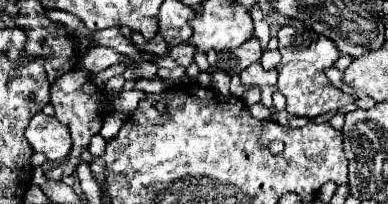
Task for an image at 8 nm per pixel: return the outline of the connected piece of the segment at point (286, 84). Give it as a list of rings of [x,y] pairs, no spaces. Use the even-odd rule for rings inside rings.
[[[295,22],[291,26],[283,26],[277,32],[277,38],[279,38],[279,52],[281,52],[281,62],[277,64],[277,72],[279,72],[277,88],[287,98],[289,114],[317,118],[341,106],[355,103],[354,96],[337,90],[325,76],[325,68],[333,66],[339,58],[337,46],[327,36],[315,34],[311,28],[305,28],[305,24]]]

